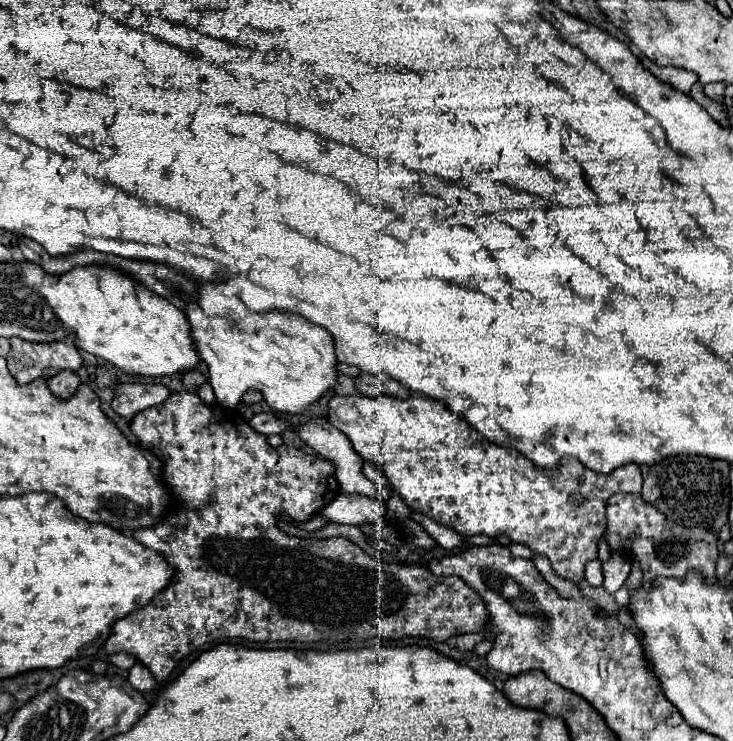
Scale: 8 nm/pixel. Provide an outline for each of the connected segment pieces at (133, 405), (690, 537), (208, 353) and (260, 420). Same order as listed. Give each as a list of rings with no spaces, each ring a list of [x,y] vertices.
[[[127,383],[127,385],[119,385],[115,389],[115,397],[113,397],[113,411],[123,417],[123,419],[131,419],[135,413],[153,407],[161,401],[165,401],[169,397],[169,389],[163,385],[151,385],[151,383]]]
[[[615,493],[607,501],[607,529],[605,541],[611,553],[623,553],[637,561],[643,571],[643,589],[653,589],[655,577],[675,577],[685,579],[685,575],[695,569],[703,575],[707,585],[717,583],[715,563],[717,563],[717,535],[707,529],[687,529],[665,519],[653,505],[647,505],[639,495]]]
[[[199,285],[199,295],[185,309],[195,347],[209,365],[211,387],[225,407],[235,407],[247,389],[263,393],[273,411],[301,415],[339,383],[333,335],[303,317],[271,311],[253,313],[241,301],[231,301],[219,285]]]
[[[261,412],[259,415],[255,415],[249,425],[257,431],[257,433],[263,433],[263,435],[270,436],[274,434],[281,434],[286,430],[293,429],[292,427],[284,422],[283,420],[277,418],[272,413]]]

